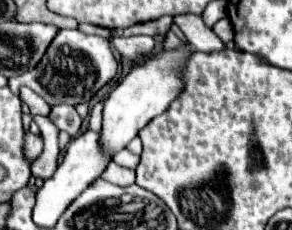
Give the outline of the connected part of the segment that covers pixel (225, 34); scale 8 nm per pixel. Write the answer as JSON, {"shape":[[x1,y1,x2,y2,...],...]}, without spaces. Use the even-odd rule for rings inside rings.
{"shape":[[224,17,218,21,212,29,224,43,233,41,234,29,228,17]]}

